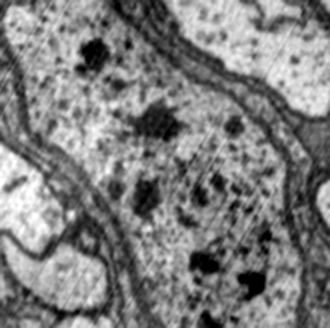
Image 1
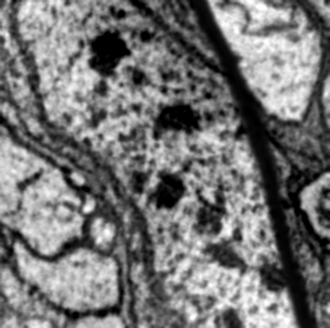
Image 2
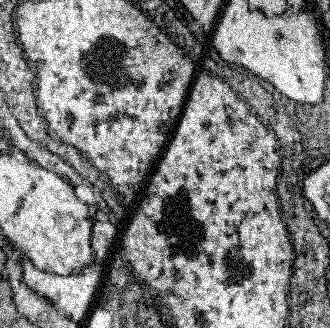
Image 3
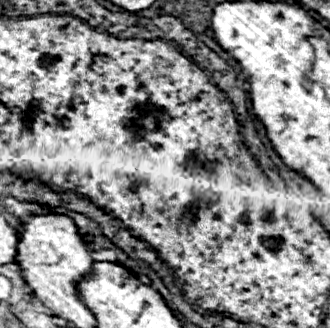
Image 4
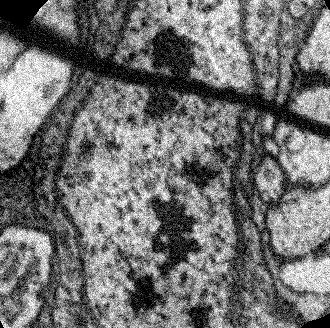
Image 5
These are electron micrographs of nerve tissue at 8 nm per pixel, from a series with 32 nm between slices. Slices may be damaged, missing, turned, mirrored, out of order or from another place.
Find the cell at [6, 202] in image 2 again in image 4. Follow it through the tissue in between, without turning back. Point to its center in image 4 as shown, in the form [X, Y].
[132, 315]

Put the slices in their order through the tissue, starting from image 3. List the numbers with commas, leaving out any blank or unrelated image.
3, 5, 2, 1, 4

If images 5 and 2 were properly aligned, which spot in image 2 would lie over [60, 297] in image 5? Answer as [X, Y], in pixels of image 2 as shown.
[307, 249]

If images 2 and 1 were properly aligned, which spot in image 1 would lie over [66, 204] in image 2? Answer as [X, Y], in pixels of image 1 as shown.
[52, 208]

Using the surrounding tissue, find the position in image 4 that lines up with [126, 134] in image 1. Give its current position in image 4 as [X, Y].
[199, 203]

